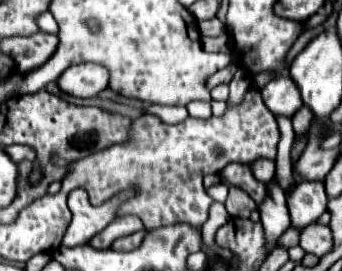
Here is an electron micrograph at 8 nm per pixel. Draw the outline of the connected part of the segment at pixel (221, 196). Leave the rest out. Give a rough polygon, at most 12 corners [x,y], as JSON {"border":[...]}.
{"border":[[225,183],[207,187],[207,195],[213,201],[227,199],[229,187]]}

